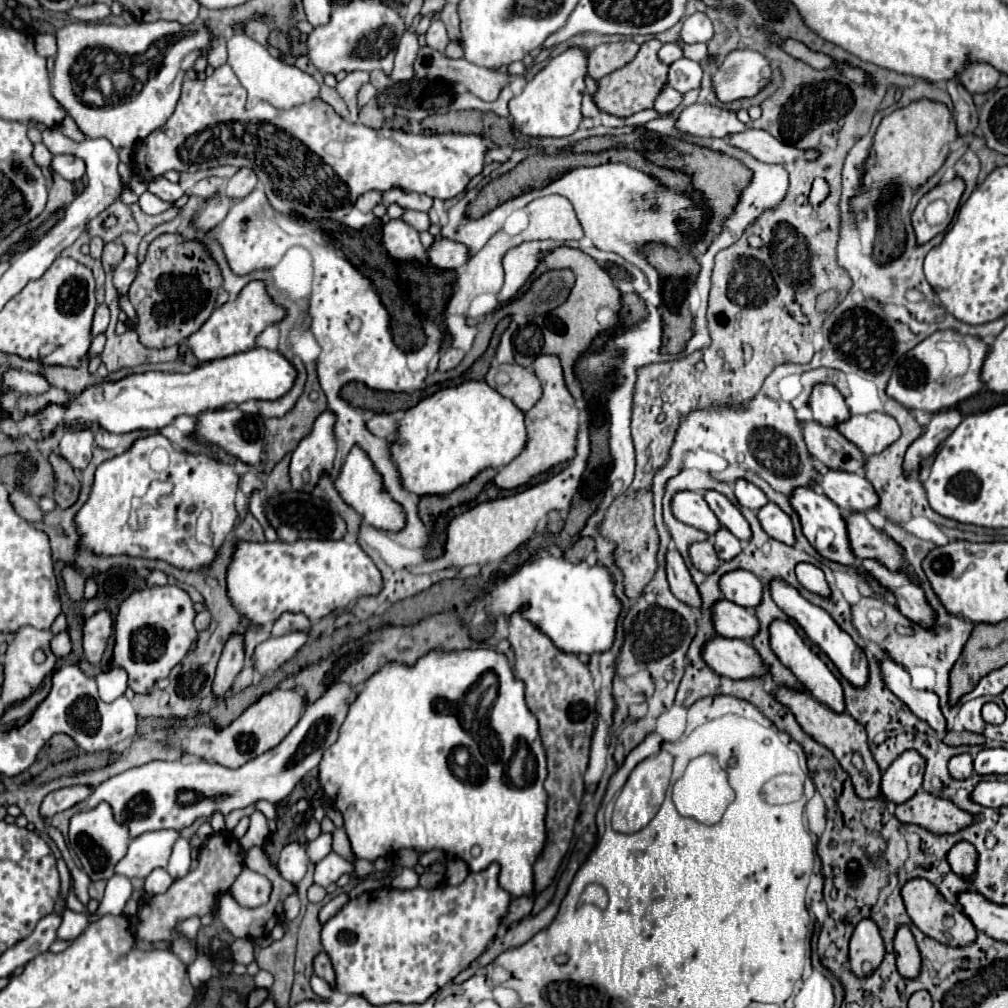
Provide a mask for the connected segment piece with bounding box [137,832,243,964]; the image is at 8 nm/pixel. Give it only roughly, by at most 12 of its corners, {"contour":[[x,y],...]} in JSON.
{"contour":[[231,832],[209,836],[199,866],[139,906],[137,938],[167,940],[185,964],[183,918],[205,916],[243,870]]}

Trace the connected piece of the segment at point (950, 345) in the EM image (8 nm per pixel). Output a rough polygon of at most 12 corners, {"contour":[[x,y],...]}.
{"contour":[[935,332],[899,358],[887,394],[939,412],[981,390],[987,344]]}

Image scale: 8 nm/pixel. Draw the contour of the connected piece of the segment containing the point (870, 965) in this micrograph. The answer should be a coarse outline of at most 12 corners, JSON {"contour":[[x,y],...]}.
{"contour":[[861,920],[849,942],[857,978],[877,970],[885,954],[879,928]]}

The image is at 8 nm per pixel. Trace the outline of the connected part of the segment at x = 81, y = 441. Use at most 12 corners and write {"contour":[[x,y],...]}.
{"contour":[[91,428],[63,432],[59,452],[85,470],[95,448]]}

